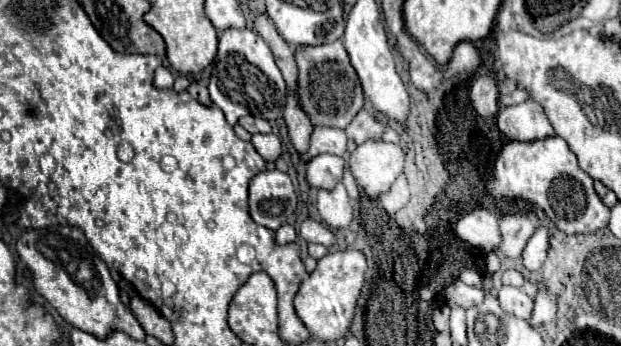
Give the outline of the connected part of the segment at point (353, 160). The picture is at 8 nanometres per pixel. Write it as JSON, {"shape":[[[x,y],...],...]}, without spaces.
{"shape":[[[368,139],[348,157],[348,165],[358,187],[368,197],[380,197],[404,167],[404,149],[400,143]]]}

